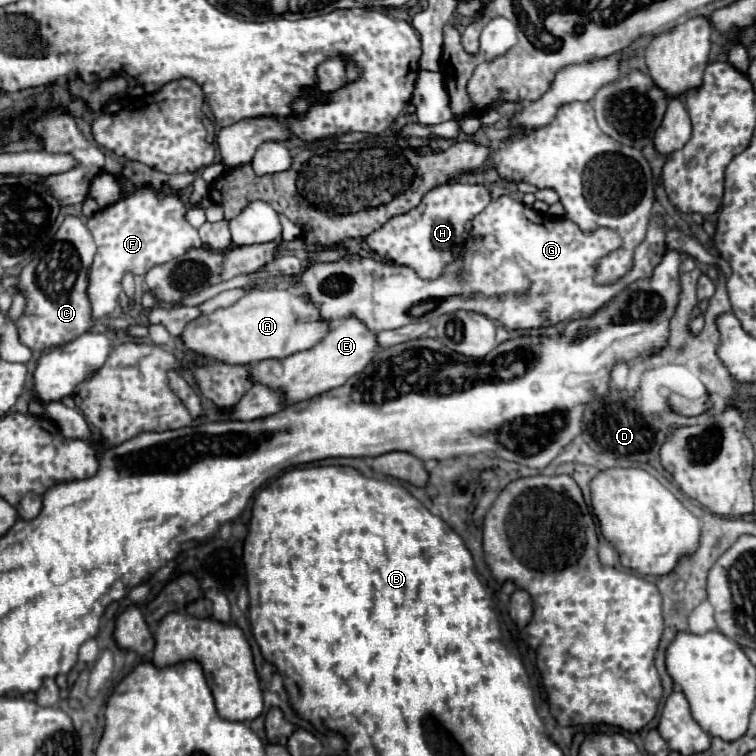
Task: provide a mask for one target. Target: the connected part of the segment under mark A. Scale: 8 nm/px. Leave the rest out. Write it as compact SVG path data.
M252 290L236 304L218 308L212 314L192 320L180 340L186 350L202 358L214 358L226 364L252 364L268 358L286 358L290 354L312 348L324 334L328 324L320 320L318 304L310 302L302 292L288 290Z

